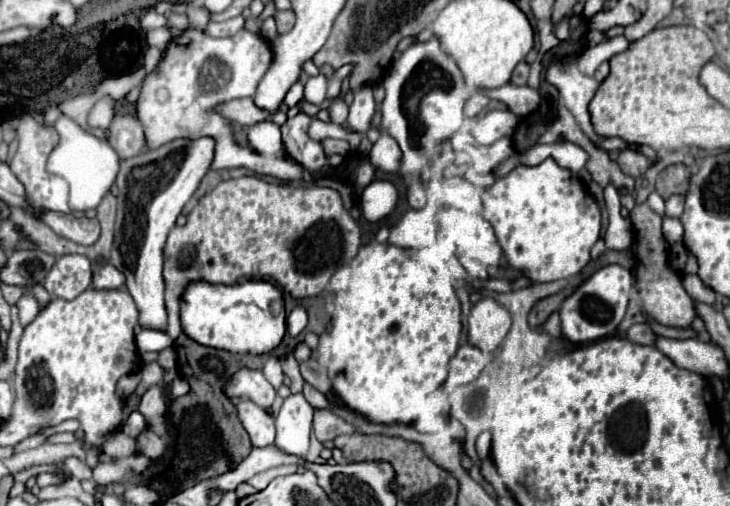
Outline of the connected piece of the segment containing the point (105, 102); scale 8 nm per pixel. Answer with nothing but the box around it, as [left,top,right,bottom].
[89,98,115,130]

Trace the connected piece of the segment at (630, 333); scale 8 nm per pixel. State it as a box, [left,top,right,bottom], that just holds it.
[627,322,657,344]

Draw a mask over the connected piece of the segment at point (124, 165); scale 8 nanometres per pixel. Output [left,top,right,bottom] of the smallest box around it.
[109,138,215,328]

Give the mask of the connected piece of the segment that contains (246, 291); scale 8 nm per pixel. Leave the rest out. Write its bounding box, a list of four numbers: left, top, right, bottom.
[181,280,287,354]

